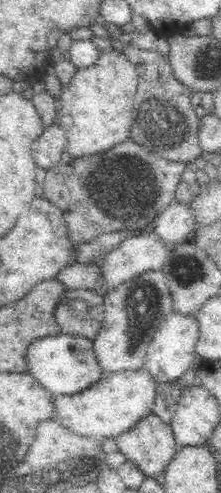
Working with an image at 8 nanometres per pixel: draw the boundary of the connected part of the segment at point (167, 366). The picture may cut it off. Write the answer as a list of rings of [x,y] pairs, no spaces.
[[[173,310],[155,330],[153,339],[147,350],[144,366],[157,381],[177,379],[181,377],[189,366],[199,362],[196,345],[201,335],[201,326],[196,314],[189,314]]]

